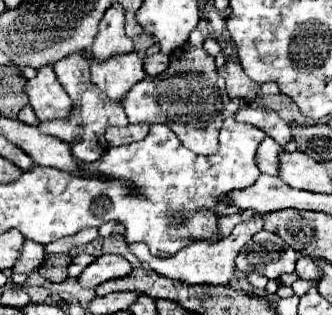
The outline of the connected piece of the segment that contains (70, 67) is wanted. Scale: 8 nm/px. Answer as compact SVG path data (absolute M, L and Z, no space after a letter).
M75 52L71 56L67 56L65 60L59 60L57 64L53 64L55 74L59 84L65 88L65 92L71 96L73 100L73 112L63 118L63 120L51 120L51 122L41 122L39 130L51 136L57 136L59 140L67 142L71 146L71 152L83 160L83 162L93 162L97 160L105 150L107 150L107 142L103 138L107 126L127 126L127 116L121 108L119 102L111 100L109 96L105 96L101 90L97 90L93 86L93 82L89 80L89 62L87 58L83 58L81 52Z

